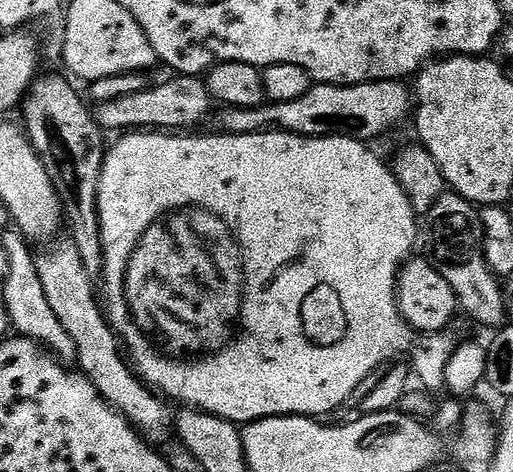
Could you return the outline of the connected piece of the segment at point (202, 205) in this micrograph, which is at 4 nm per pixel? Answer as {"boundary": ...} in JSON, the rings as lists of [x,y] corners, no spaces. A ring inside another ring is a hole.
{"boundary":[[[127,131],[112,149],[110,146],[106,150],[99,184],[99,226],[103,240],[101,293],[105,298],[105,316],[125,346],[143,384],[172,402],[180,401],[180,406],[199,409],[220,417],[222,421],[236,423],[250,423],[266,417],[326,418],[326,413],[352,400],[358,384],[371,371],[402,358],[410,351],[413,330],[399,310],[397,282],[399,270],[407,264],[415,245],[416,211],[396,179],[392,166],[388,162],[386,165],[371,147],[353,137],[302,137],[282,131],[191,136],[195,135],[176,135],[171,131]],[[231,229],[239,236],[243,269],[247,272],[247,286],[240,293],[231,289]],[[130,281],[135,284],[132,289],[127,286]],[[195,316],[203,320],[195,329],[196,343],[215,345],[215,349],[205,350],[203,357],[179,361],[179,345],[191,341],[187,320]]]}

